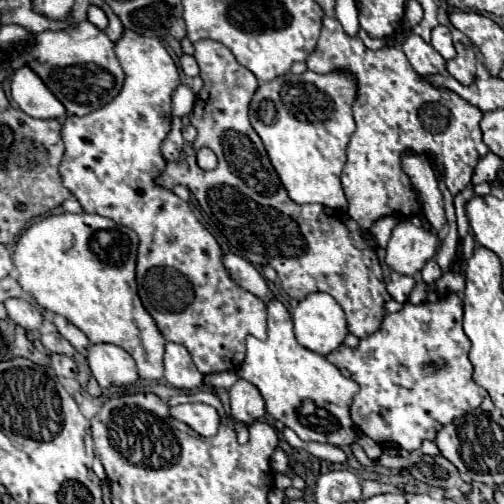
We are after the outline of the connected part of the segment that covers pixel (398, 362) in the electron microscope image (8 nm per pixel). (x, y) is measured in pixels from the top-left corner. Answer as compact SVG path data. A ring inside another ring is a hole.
M448 292L448 294L442 294L436 302L422 302L422 304L418 304L418 306L406 302L400 312L396 312L396 314L386 314L386 316L384 316L384 322L382 322L382 326L380 326L380 330L376 330L376 334L372 334L372 336L360 340L358 348L340 346L340 348L336 348L332 354L328 354L326 358L328 358L334 366L338 366L338 370L340 370L346 378L354 380L354 382L360 386L360 394L356 394L354 404L352 404L352 410L350 410L356 428L358 428L360 432L364 432L366 436L370 436L372 440L376 440L378 444L396 442L396 444L398 444L400 448L404 448L404 450L416 450L416 448L420 448L422 440L434 440L436 430L438 430L440 426L452 422L454 418L458 418L458 416L466 414L468 410L474 410L474 408L478 408L478 406L482 404L482 398L484 398L486 390L484 390L480 384L476 384L474 378L472 378L472 374L474 374L474 364L470 362L468 352L470 352L470 342L468 342L468 336L466 336L464 330L462 330L462 302L460 302L460 298L458 298L454 292ZM422 322L428 322L428 324L430 324L430 330L428 330L428 332L424 332L424 330L420 328Z

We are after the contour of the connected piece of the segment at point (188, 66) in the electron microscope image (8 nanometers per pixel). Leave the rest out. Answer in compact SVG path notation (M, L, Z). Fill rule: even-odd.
M188 54L180 56L180 66L182 66L182 70L184 70L186 76L198 76L198 72L200 72L194 56L188 56Z

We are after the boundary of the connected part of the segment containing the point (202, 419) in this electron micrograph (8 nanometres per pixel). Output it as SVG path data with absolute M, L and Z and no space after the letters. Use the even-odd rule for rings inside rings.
M178 404L170 408L170 414L188 424L200 436L214 436L220 426L218 412L208 404Z

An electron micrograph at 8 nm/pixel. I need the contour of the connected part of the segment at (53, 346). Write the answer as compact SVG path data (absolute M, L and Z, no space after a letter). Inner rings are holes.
M52 332L52 334L42 334L40 336L40 342L44 344L44 348L52 354L66 354L66 356L74 356L76 348L66 340L62 338L58 332Z

